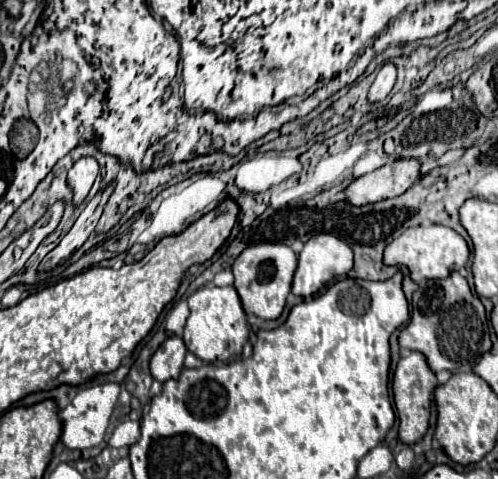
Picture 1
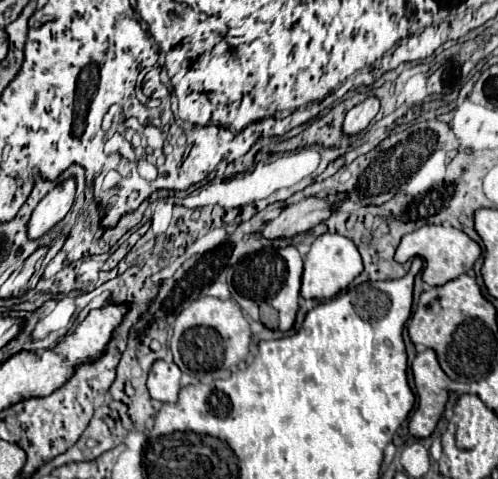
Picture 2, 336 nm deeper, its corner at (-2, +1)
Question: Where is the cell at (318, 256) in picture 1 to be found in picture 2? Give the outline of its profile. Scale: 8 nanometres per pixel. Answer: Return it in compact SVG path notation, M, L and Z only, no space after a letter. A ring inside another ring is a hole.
M323 233L313 241L311 251L305 257L301 295L305 299L331 299L341 289L345 289L361 271L363 271L363 263L355 243L339 233Z

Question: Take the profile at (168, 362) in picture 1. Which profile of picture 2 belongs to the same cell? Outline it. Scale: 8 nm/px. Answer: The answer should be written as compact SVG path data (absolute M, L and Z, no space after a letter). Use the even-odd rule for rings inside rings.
M155 361L155 365L151 367L149 379L147 379L147 389L151 393L153 399L157 401L167 401L167 403L175 403L177 401L177 393L181 389L181 369L171 361Z

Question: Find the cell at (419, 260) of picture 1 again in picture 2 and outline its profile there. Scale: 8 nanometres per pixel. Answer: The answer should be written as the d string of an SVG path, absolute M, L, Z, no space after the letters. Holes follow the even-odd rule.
M425 225L413 233L407 233L401 239L395 253L395 261L405 263L411 257L421 257L423 281L429 283L431 287L437 287L467 273L473 267L473 263L479 259L479 255L481 255L481 247L473 239L469 239L461 229L455 229L451 225Z

